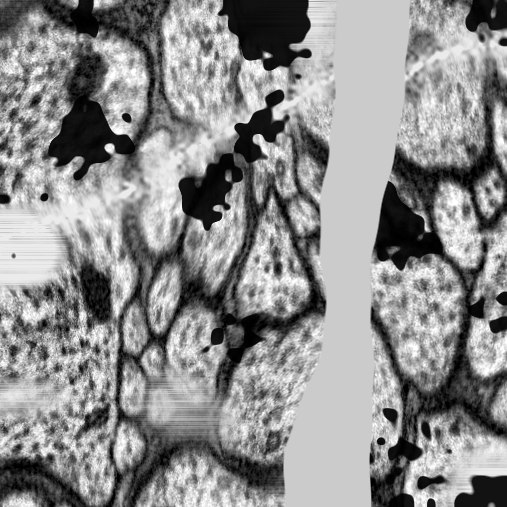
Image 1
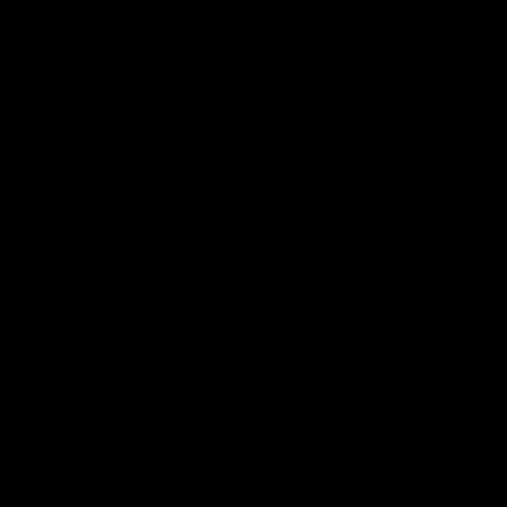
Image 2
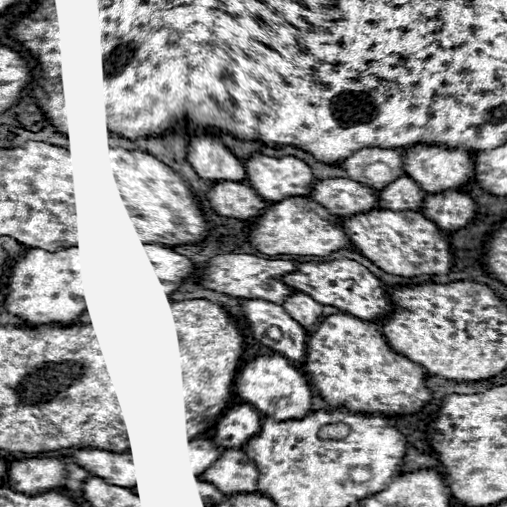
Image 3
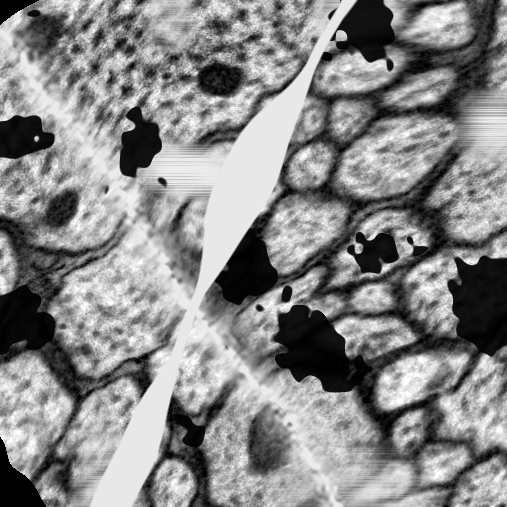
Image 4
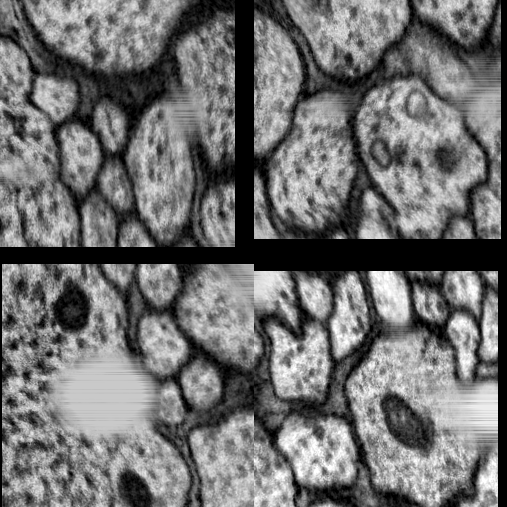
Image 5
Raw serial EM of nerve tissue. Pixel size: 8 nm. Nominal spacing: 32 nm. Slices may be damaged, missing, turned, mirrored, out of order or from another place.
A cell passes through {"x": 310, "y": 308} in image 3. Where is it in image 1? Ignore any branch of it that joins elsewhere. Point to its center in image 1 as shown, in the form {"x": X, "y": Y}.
{"x": 304, "y": 218}

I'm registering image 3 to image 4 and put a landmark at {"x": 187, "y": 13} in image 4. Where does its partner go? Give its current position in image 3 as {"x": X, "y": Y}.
{"x": 384, "y": 34}

